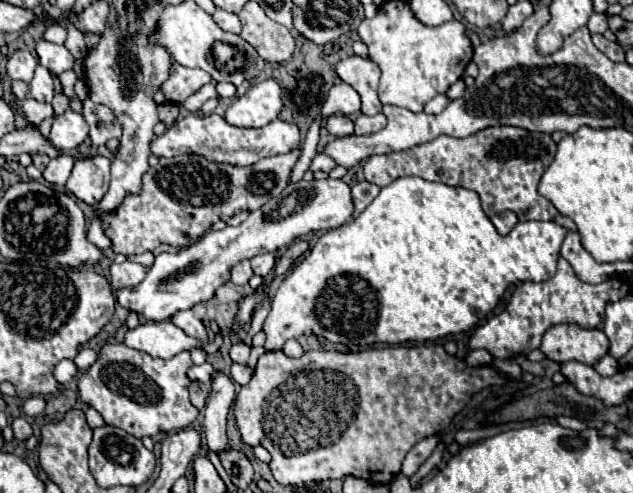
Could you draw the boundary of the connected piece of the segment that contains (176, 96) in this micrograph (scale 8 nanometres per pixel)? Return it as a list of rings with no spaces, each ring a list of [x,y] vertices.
[[[173,63],[169,69],[169,79],[161,85],[161,91],[167,101],[183,103],[189,95],[199,91],[203,85],[211,81],[211,75],[203,69],[189,69]]]

